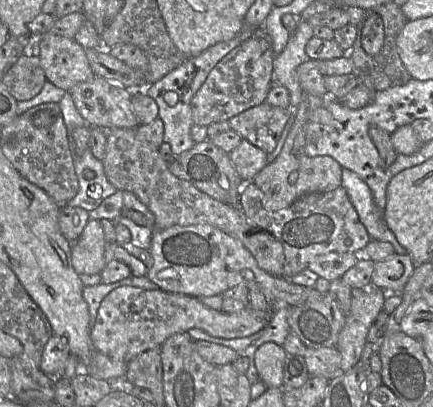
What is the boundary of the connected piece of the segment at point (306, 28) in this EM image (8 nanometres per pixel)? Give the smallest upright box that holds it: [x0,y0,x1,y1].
[273,21,314,111]

